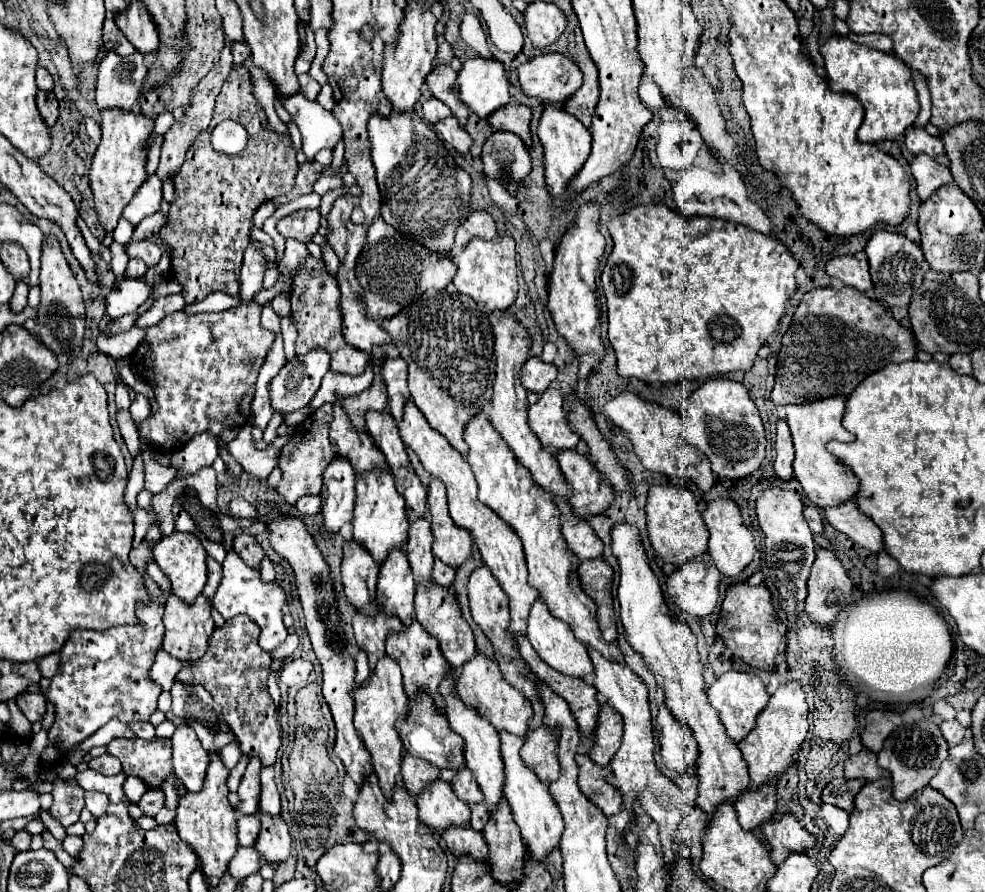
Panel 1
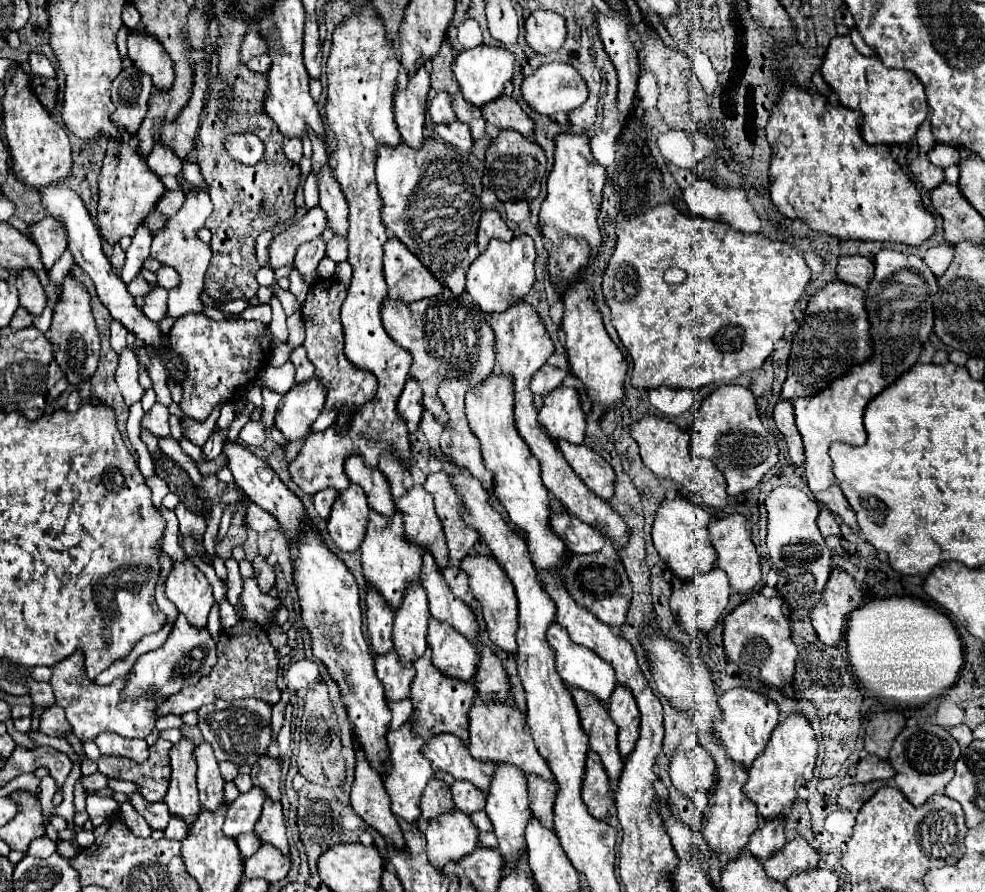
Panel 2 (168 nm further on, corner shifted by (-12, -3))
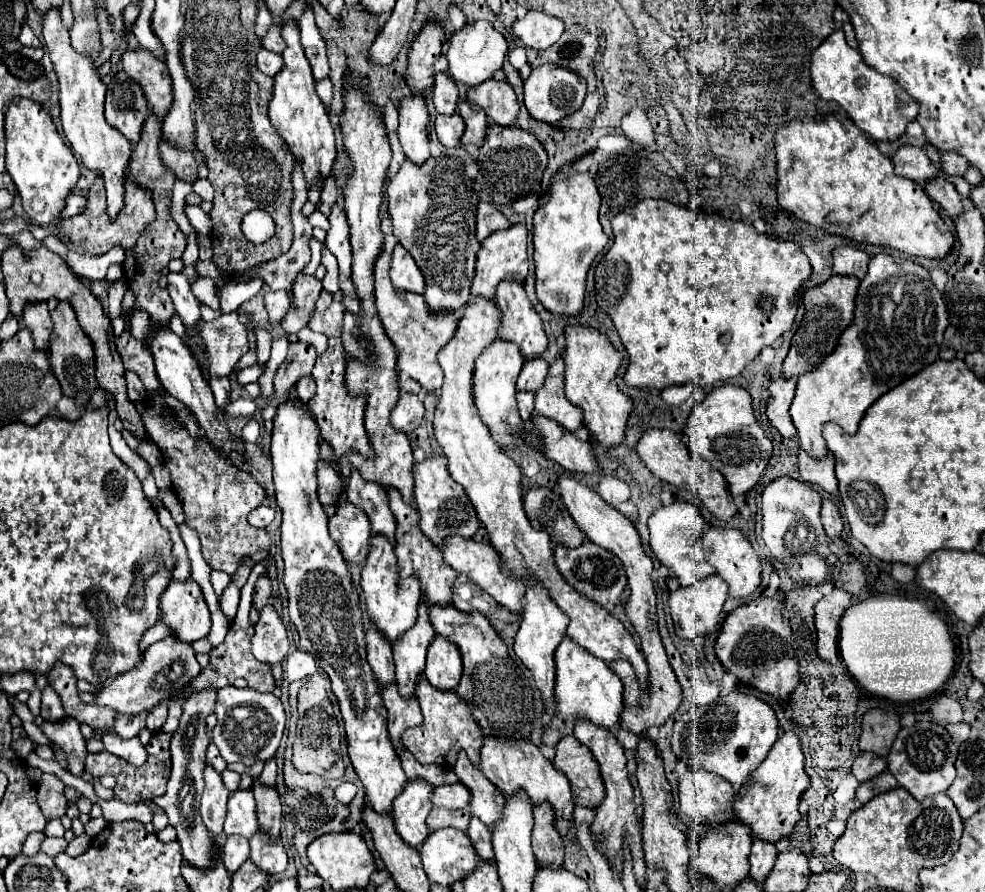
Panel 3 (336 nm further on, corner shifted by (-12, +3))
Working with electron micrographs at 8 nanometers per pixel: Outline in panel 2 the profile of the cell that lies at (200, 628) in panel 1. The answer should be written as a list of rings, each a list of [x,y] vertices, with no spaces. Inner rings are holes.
[[[180,613],[166,643],[160,649],[138,657],[138,661],[132,667],[124,695],[126,697],[140,697],[146,691],[152,691],[152,693],[160,693],[164,697],[170,697],[176,691],[180,691],[182,687],[194,685],[200,677],[208,675],[212,671],[216,659],[218,659],[216,641],[212,639],[210,631],[206,627],[204,629],[190,627],[188,619]]]

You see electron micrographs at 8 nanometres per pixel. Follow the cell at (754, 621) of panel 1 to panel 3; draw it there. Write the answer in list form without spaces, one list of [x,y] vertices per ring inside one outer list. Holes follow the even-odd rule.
[[[758,597],[728,613],[714,651],[722,667],[728,669],[728,673],[734,673],[744,685],[774,697],[786,697],[800,683],[798,661],[794,657],[790,635],[788,609],[784,603],[772,597]]]

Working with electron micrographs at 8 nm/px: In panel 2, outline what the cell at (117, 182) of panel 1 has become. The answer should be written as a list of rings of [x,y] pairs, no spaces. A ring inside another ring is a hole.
[[[122,131],[122,143],[114,143],[112,139],[108,141],[108,151],[98,177],[98,187],[100,187],[98,225],[100,225],[100,233],[106,237],[110,245],[118,243],[124,235],[134,237],[136,225],[150,215],[154,203],[166,191],[160,177],[148,169],[146,159],[138,151],[138,147],[130,145],[130,139],[132,135],[126,135],[126,131]]]

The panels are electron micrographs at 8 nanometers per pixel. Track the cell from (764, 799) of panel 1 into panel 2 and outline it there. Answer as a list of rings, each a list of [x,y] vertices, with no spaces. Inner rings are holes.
[[[766,819],[762,821],[760,829],[754,831],[754,835],[750,835],[750,843],[748,843],[748,851],[758,857],[760,861],[768,859],[772,853],[776,853],[778,849],[782,849],[782,845],[786,843],[786,835],[784,835],[784,819]]]

